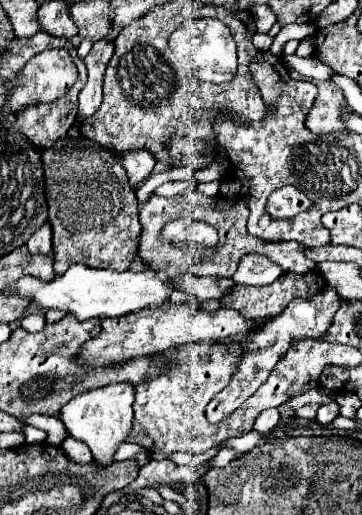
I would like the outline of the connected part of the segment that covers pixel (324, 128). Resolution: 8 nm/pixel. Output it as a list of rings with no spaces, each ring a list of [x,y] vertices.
[[[314,80],[318,86],[318,96],[310,108],[310,116],[306,118],[306,128],[314,134],[328,134],[342,130],[344,126],[338,120],[338,108],[346,104],[344,94],[332,80]]]

